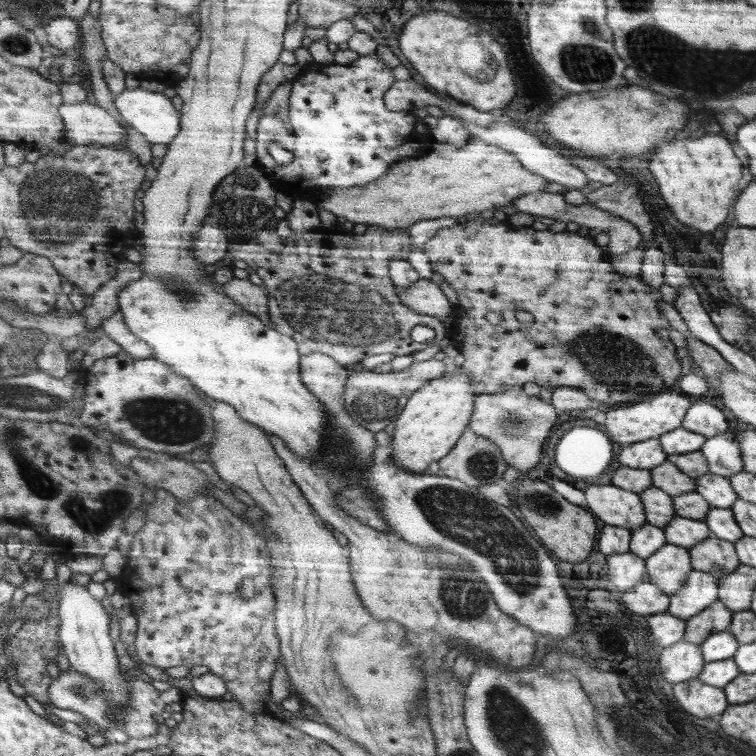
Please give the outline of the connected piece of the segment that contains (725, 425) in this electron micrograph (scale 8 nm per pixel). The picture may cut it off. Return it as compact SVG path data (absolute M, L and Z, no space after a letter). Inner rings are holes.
M698 400L687 410L682 426L705 436L707 439L731 430L733 424L726 420L722 408L715 401Z

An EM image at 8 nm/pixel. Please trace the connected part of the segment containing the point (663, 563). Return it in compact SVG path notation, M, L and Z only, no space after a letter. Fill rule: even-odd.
M666 543L654 554L645 558L646 580L654 582L669 596L684 587L694 566L691 564L690 550Z

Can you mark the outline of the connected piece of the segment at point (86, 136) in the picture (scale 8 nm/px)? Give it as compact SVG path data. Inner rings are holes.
M64 104L60 108L65 123L65 142L77 145L100 144L104 147L122 147L131 131L124 129L98 104Z

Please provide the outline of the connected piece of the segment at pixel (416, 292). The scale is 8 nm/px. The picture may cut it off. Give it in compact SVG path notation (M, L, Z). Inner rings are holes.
M418 279L408 287L395 287L395 290L402 303L414 312L443 319L449 316L454 308L440 290L439 284L430 279Z

